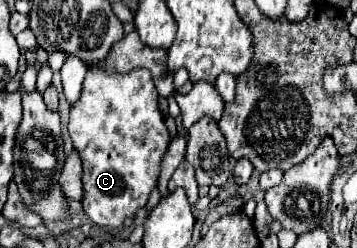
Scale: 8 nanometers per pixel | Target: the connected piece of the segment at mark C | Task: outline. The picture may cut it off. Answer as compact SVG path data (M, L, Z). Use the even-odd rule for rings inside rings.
M89 68L81 96L71 106L69 134L83 164L85 214L99 226L119 228L125 218L133 218L137 208L147 204L171 142L151 72L137 68L127 74L107 74Z

